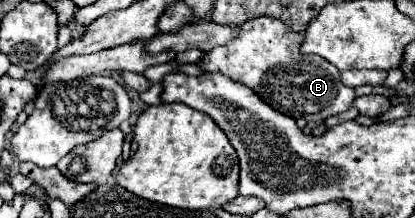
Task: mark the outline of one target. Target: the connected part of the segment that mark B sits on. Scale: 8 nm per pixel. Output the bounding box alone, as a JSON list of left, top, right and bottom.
[197,18,355,122]

